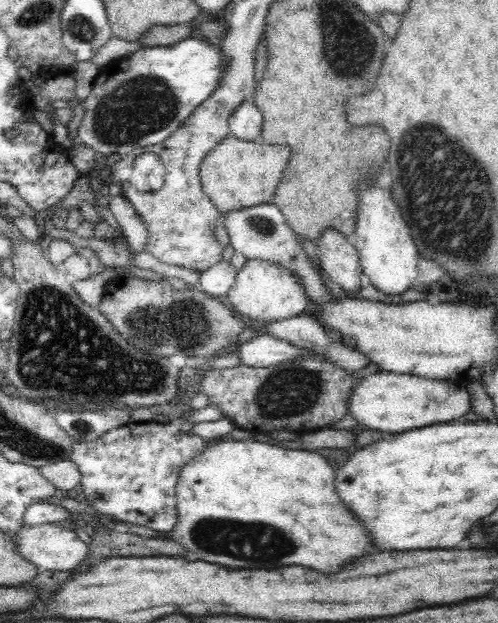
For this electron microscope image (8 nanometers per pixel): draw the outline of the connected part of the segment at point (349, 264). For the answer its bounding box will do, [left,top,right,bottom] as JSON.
[317,227,365,293]

